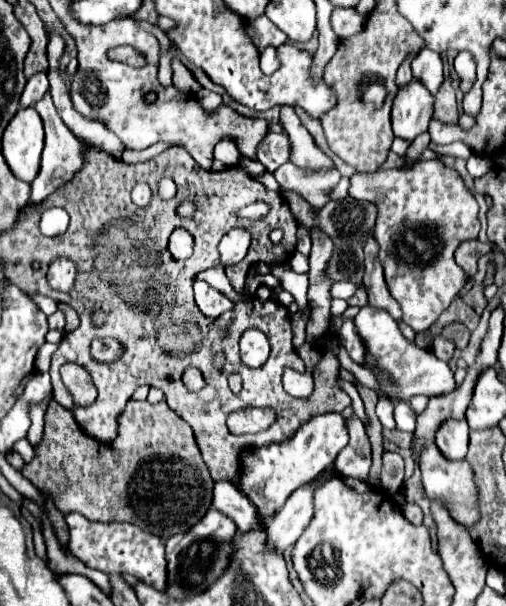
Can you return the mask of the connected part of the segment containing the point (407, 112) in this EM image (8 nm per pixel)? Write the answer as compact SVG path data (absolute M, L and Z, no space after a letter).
M412 78L410 84L400 86L392 106L392 130L404 140L414 140L418 134L428 130L434 116L434 96L428 88Z

